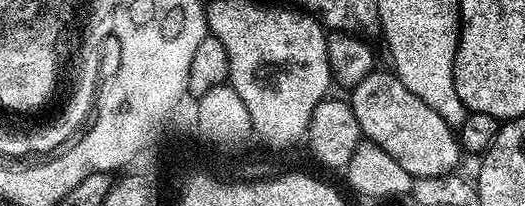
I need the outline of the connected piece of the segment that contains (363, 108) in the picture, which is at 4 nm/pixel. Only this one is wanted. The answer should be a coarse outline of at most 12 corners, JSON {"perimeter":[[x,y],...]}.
{"perimeter":[[394,72],[350,90],[363,137],[416,177],[461,165],[456,130]]}

